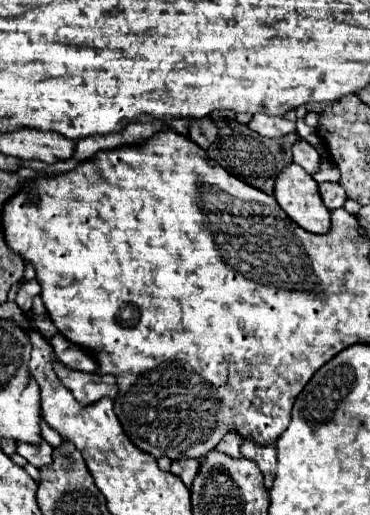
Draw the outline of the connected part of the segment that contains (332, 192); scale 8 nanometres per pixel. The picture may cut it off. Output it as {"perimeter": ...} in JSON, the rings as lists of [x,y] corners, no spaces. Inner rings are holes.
{"perimeter":[[[320,183],[320,195],[328,209],[342,207],[346,201],[346,191],[340,187],[340,183]]]}

